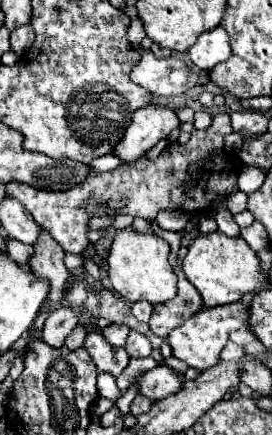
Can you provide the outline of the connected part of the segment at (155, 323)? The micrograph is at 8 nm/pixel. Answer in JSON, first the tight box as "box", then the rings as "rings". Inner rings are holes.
{"box":[150,264,204,338],"rings":[[[176,264],[174,270],[178,276],[178,296],[172,298],[170,302],[154,306],[154,312],[150,318],[150,330],[162,338],[166,338],[170,330],[182,326],[186,318],[194,316],[198,310],[204,308],[198,290],[188,282],[188,278],[182,272],[182,266]]]}

